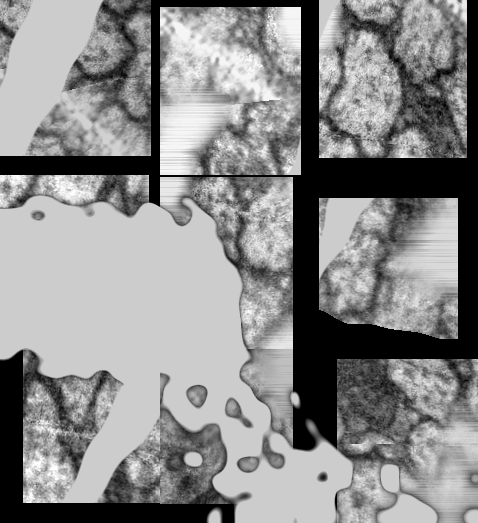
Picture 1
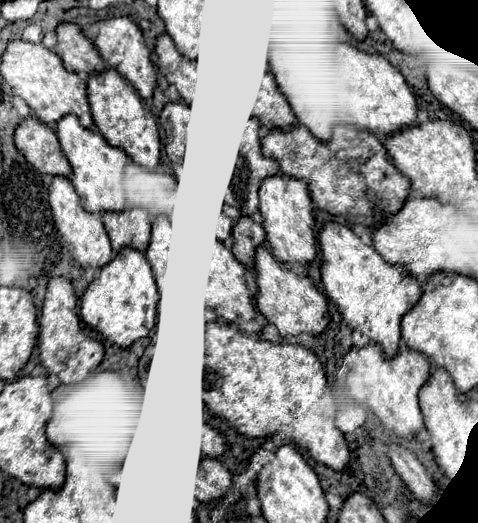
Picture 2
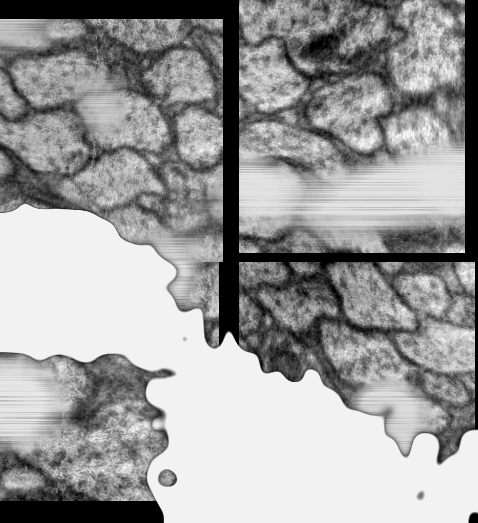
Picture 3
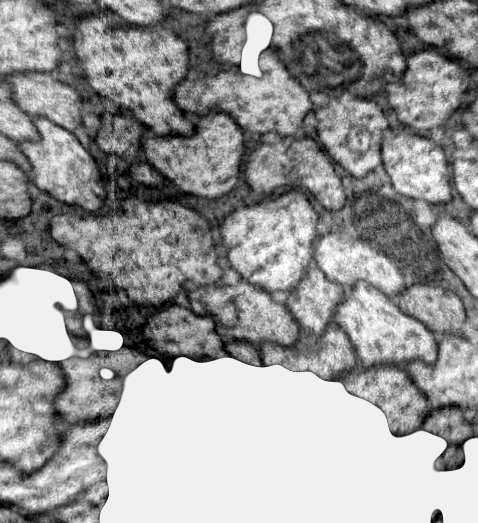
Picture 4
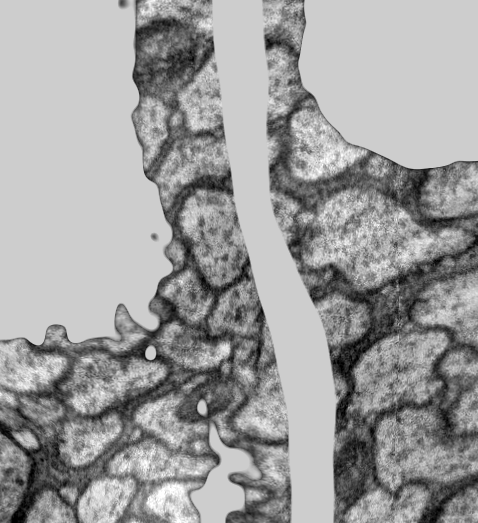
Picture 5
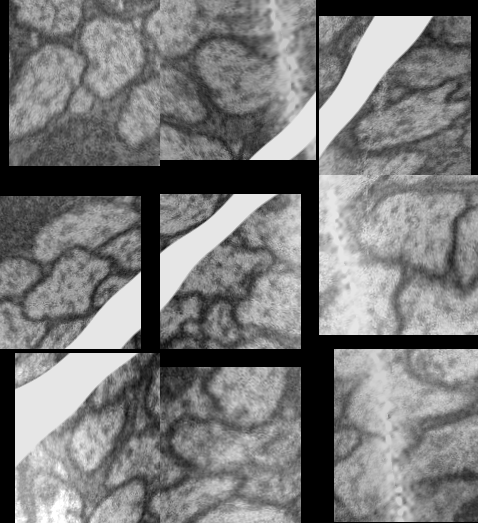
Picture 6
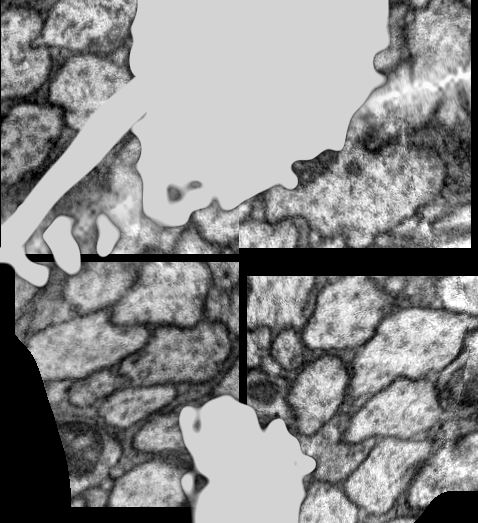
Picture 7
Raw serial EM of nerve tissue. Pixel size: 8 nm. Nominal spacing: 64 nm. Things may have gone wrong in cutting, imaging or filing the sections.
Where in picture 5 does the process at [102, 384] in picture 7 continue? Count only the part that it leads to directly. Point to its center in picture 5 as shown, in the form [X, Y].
[39, 410]

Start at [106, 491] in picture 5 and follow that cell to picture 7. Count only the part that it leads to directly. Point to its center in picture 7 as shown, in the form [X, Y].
[149, 493]

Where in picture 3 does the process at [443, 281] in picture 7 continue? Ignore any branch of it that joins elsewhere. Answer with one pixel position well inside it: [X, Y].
[47, 81]

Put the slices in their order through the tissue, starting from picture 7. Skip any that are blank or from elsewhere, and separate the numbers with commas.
7, 1, 3, 6, 2, 4, 5

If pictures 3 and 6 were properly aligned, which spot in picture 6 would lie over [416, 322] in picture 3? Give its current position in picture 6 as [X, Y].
[17, 311]

